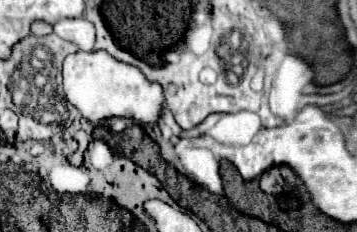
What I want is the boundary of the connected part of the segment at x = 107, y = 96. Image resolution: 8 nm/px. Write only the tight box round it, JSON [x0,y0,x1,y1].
[63,52,165,128]

